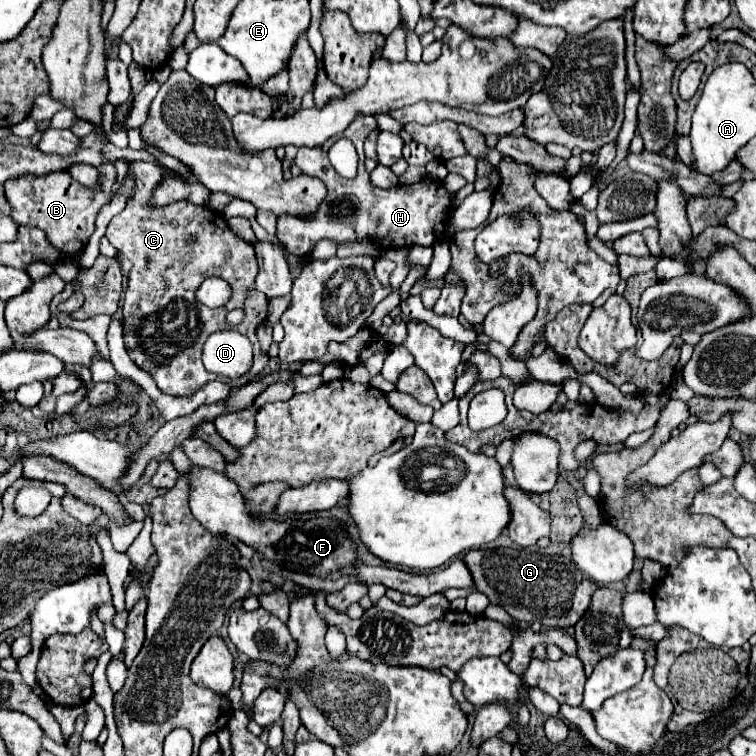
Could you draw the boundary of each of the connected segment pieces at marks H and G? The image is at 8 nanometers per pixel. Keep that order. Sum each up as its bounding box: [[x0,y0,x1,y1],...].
[[277,116,453,256],[463,548,599,628]]

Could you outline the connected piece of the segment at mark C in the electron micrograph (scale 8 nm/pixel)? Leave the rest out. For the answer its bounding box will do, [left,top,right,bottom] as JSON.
[107,162,269,396]

